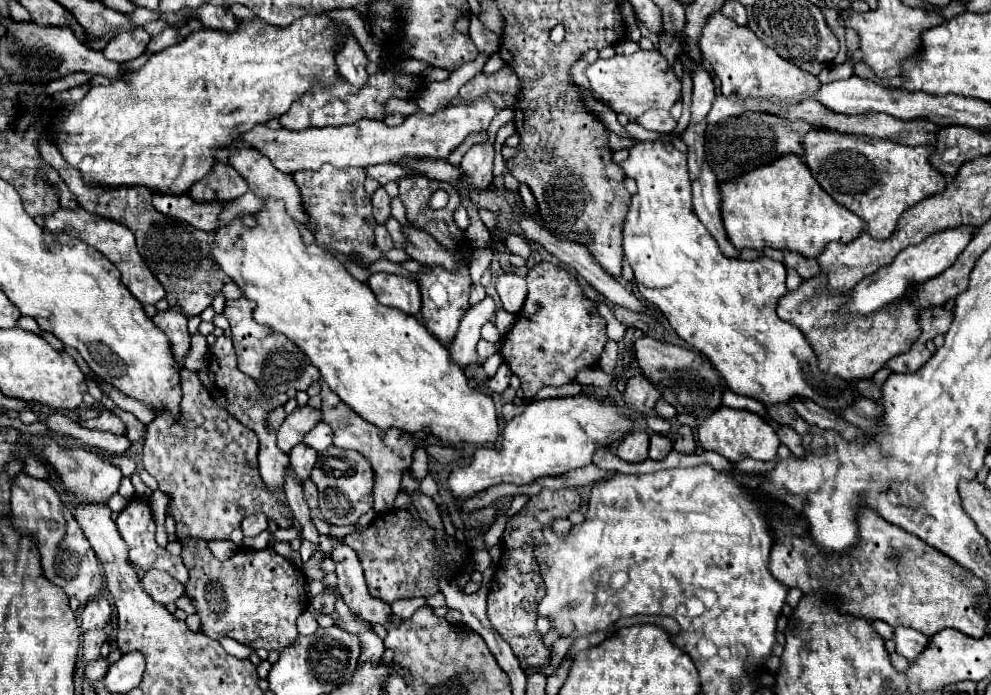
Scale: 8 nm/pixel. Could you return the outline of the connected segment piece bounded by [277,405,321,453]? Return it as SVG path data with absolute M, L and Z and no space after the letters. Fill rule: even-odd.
M309 405L297 407L283 425L277 431L277 445L283 453L289 453L297 443L303 441L303 437L321 421L321 411L313 409Z

